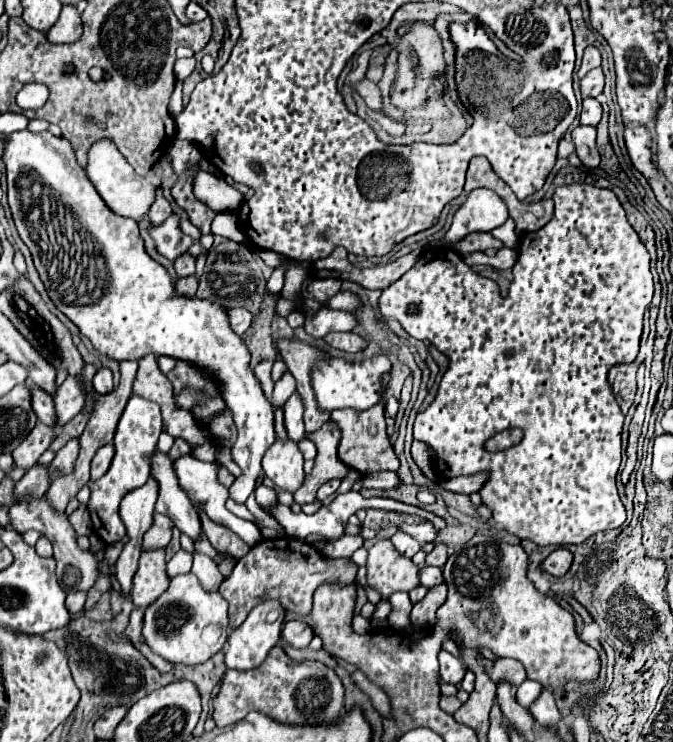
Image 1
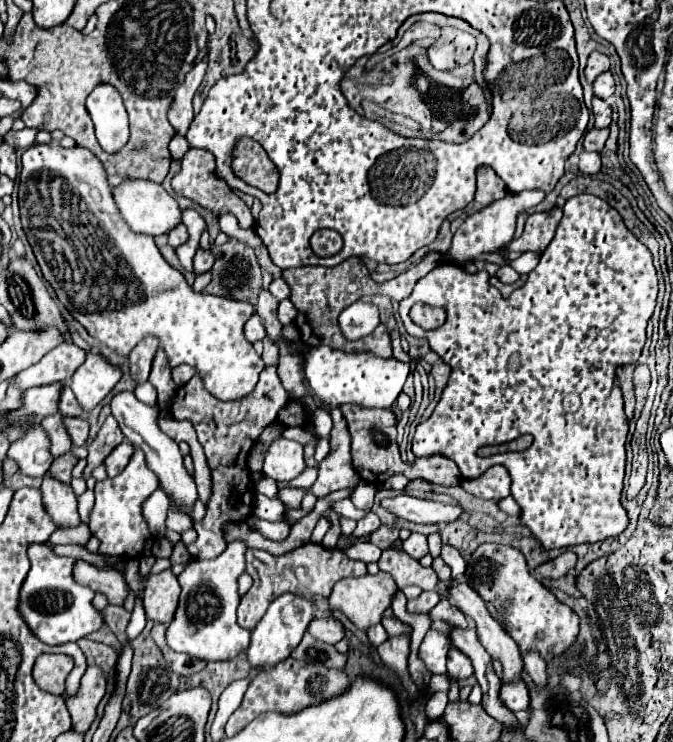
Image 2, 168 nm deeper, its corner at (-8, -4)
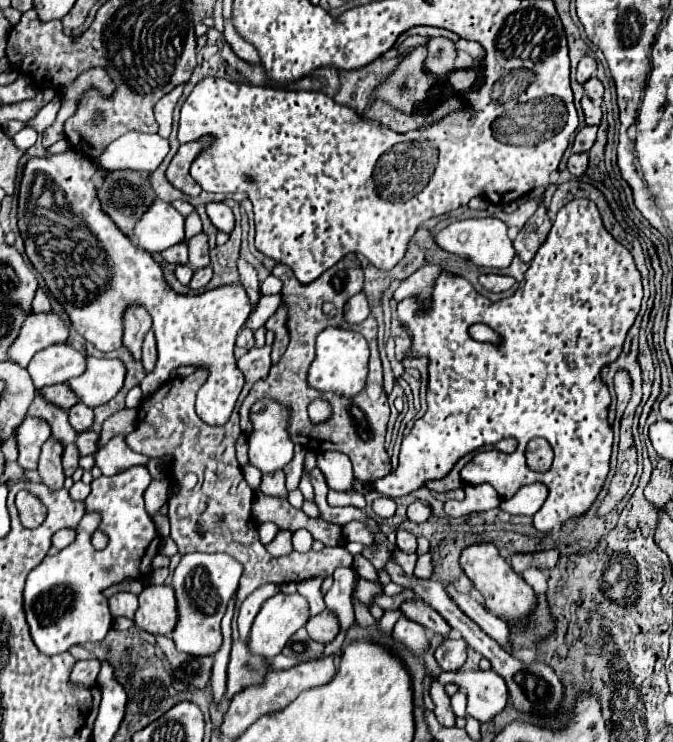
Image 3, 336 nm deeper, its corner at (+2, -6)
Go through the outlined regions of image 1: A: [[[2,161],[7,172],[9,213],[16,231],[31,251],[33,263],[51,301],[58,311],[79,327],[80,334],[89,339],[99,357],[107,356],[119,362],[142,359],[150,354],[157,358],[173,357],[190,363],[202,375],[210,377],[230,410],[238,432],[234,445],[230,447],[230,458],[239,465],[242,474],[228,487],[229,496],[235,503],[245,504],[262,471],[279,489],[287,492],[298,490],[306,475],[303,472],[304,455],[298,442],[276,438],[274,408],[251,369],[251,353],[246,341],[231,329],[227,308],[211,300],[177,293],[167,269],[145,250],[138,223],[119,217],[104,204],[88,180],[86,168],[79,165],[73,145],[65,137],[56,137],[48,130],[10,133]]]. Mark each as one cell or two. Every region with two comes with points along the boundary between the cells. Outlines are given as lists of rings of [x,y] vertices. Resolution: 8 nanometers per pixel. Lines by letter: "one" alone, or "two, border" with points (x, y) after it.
A: two, border (276, 438), (262, 456), (260, 462), (262, 470)

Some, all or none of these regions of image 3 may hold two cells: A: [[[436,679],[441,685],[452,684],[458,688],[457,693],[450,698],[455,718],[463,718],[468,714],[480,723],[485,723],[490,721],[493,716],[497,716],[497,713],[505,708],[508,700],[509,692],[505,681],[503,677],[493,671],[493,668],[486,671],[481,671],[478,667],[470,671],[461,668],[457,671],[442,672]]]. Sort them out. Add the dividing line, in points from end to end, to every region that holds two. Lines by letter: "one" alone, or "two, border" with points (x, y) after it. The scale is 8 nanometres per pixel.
A: two, border (458, 690), (465, 696), (465, 710), (468, 713)

